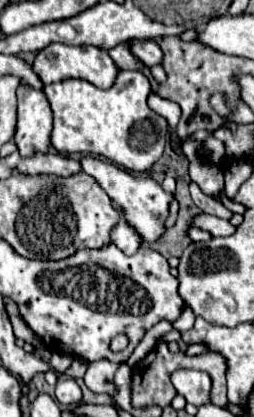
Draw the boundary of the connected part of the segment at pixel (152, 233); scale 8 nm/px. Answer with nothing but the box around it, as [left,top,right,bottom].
[80,156,174,242]

